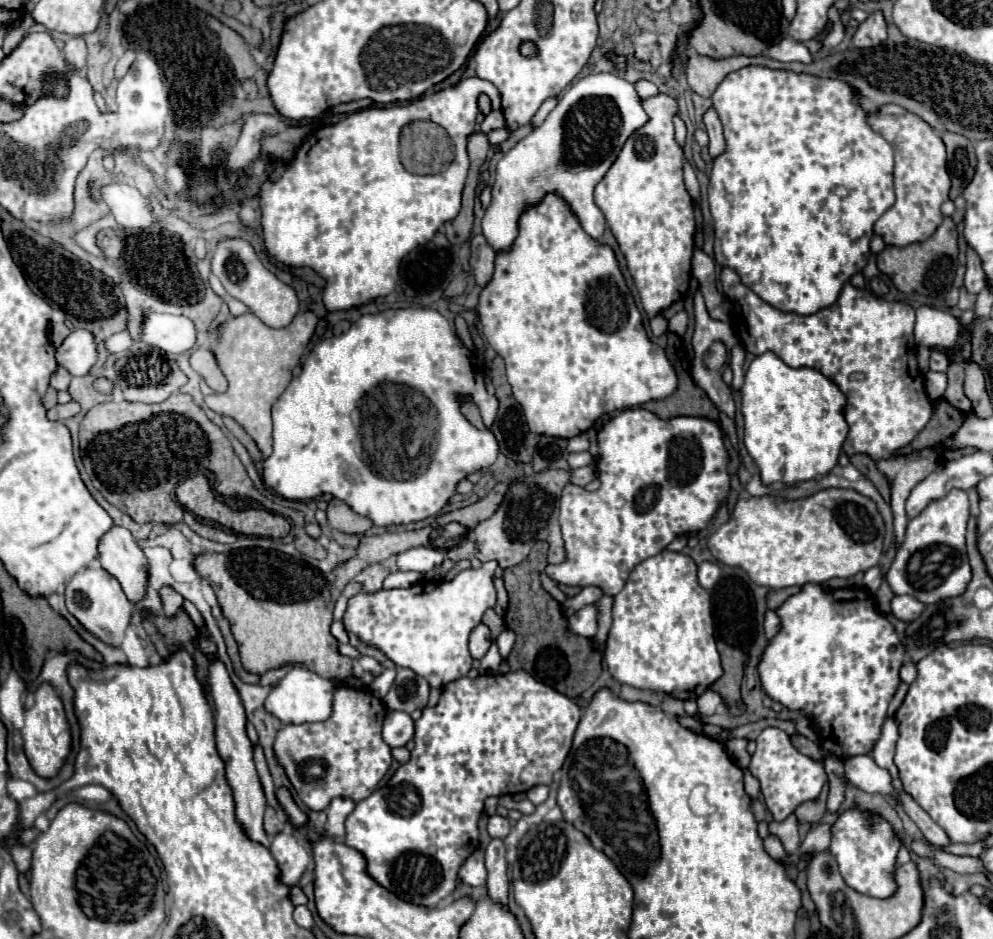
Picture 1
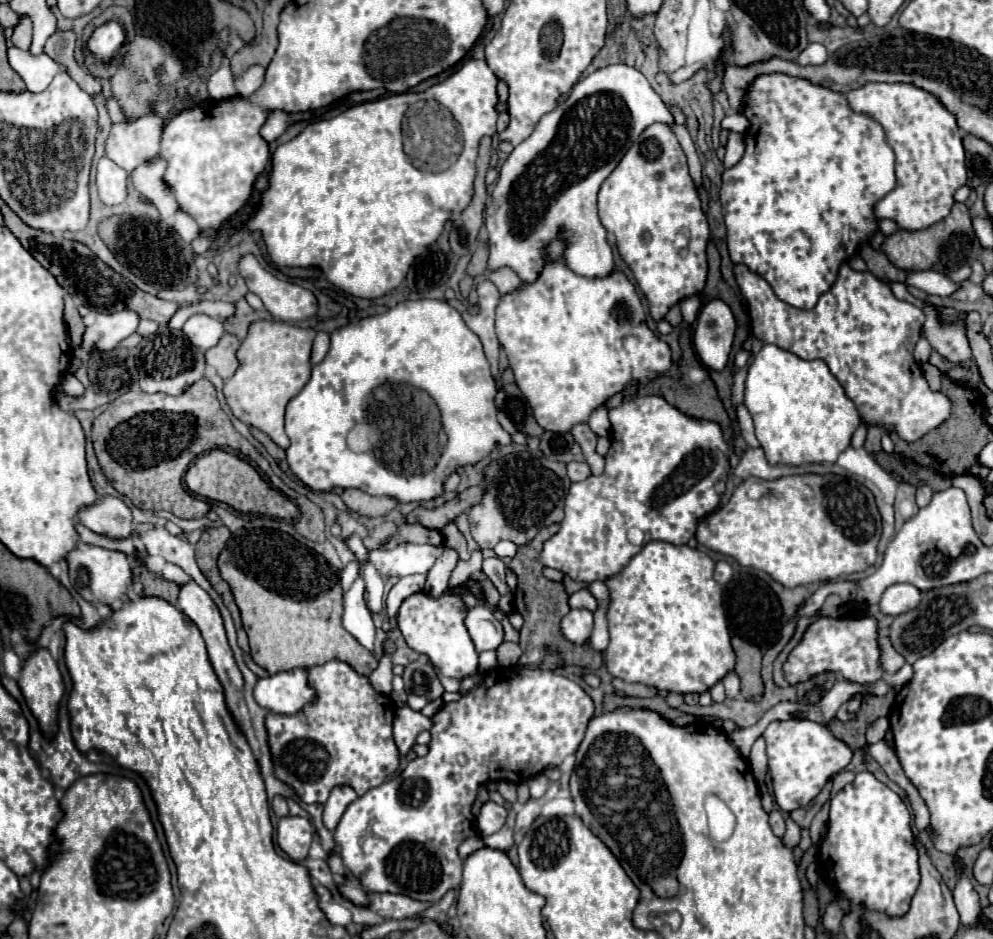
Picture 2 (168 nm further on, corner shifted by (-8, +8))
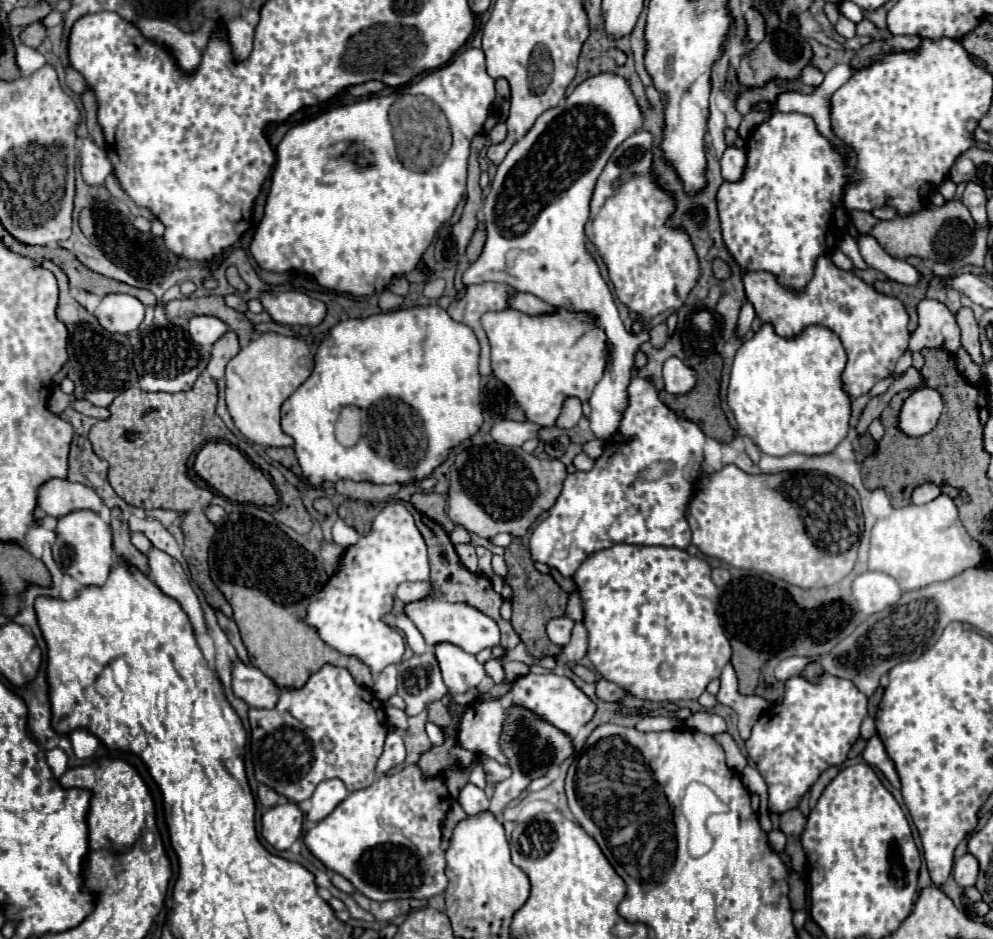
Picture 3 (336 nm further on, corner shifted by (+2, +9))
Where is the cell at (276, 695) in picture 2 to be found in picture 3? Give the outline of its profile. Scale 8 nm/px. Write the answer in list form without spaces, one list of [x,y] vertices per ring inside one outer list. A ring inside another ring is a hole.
[[[237,659],[233,663],[233,693],[249,707],[273,709],[277,705],[281,689],[257,667],[245,665]]]

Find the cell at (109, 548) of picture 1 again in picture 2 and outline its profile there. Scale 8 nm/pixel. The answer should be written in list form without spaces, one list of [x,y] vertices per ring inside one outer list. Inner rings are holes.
[[[99,496],[93,504],[83,506],[77,512],[77,520],[89,530],[107,534],[111,538],[131,536],[133,532],[131,510],[125,506],[123,500],[115,496]]]

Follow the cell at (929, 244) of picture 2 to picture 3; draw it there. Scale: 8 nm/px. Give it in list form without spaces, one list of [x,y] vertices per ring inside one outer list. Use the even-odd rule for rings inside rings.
[[[947,201],[943,207],[927,207],[915,215],[897,217],[893,221],[879,221],[869,235],[877,239],[877,243],[895,259],[921,257],[937,263],[953,263],[963,259],[975,239],[973,239],[975,223],[961,201]]]

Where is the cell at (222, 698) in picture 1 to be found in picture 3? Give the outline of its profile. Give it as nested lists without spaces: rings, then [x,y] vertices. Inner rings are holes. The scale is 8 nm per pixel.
[[[151,549],[149,551],[149,567],[151,567],[151,579],[153,583],[171,599],[175,599],[181,609],[187,613],[195,633],[207,633],[207,625],[205,625],[205,617],[199,605],[199,599],[183,571],[183,567],[169,557],[167,553],[159,551],[159,549]]]

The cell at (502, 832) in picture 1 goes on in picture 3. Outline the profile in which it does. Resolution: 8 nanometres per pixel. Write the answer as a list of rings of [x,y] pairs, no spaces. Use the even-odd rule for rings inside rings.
[[[465,785],[459,795],[459,803],[467,815],[479,815],[481,811],[489,811],[489,799],[483,789],[475,785]]]

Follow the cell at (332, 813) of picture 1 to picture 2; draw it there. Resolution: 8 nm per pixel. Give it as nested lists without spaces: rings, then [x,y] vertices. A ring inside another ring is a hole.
[[[335,786],[323,804],[323,824],[329,830],[335,830],[335,824],[339,824],[339,816],[343,816],[347,804],[351,804],[357,798],[355,790],[351,786]]]

